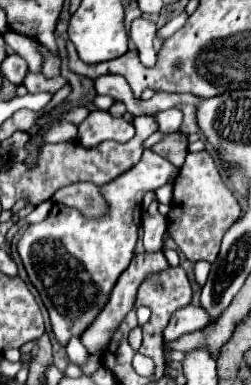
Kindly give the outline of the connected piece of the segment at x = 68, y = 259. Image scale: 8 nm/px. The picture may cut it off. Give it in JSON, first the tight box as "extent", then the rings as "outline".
{"extent":[20,151,180,347],"outline":[[[144,151],[138,165],[101,186],[110,210],[100,221],[84,219],[80,211],[56,205],[42,223],[28,225],[20,237],[20,259],[50,313],[52,331],[62,347],[66,347],[72,337],[80,337],[94,323],[106,307],[120,273],[130,265],[142,225],[142,197],[150,190],[174,183],[178,171],[180,169],[164,157]]]}

